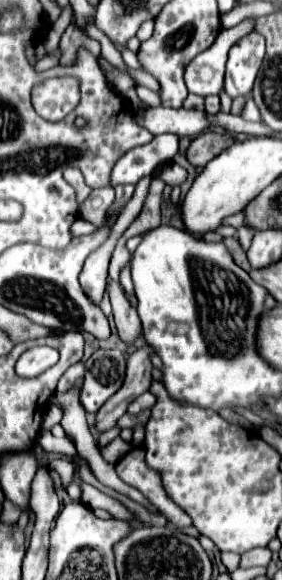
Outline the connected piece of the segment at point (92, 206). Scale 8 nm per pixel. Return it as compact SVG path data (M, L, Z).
M94 189L92 195L80 205L80 215L82 219L102 227L106 224L106 211L114 201L114 191L108 193L110 189Z

